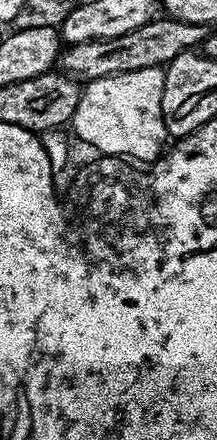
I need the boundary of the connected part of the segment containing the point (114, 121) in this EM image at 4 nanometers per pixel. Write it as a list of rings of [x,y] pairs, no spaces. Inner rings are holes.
[[[163,68],[115,73],[112,77],[89,81],[81,88],[70,129],[90,148],[97,149],[97,154],[123,157],[136,163],[155,162],[170,141],[168,128],[162,119],[163,86]]]

